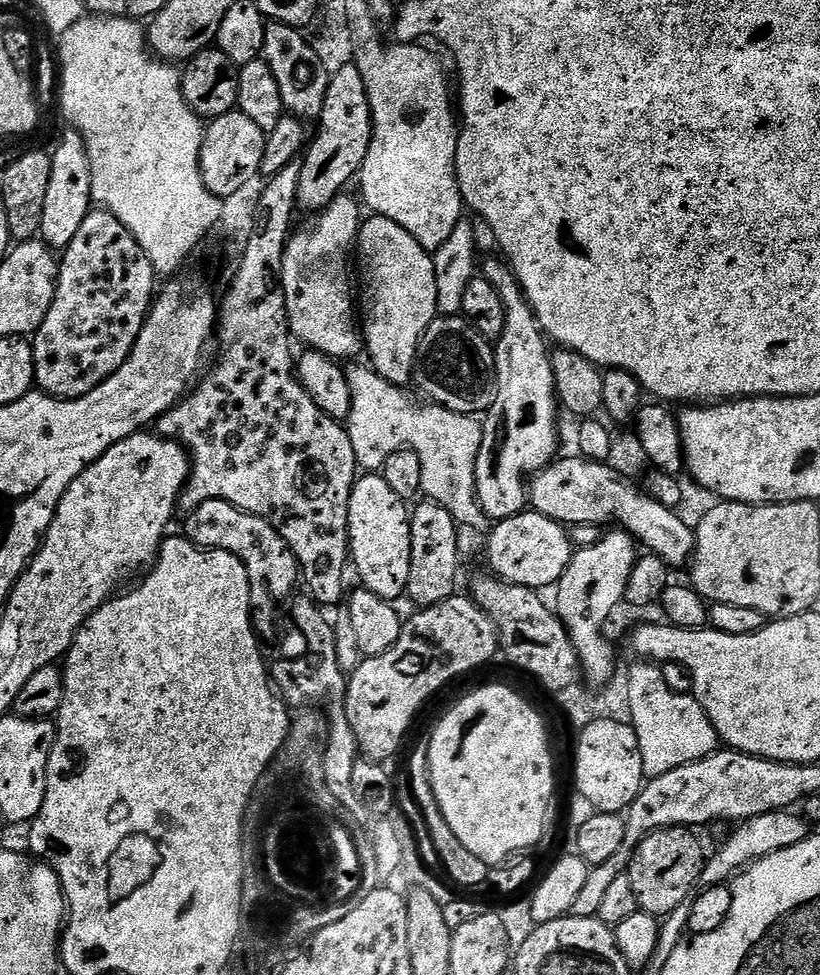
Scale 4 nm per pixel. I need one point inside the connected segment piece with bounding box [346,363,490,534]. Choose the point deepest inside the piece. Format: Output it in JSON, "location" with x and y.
{"location":[382,418]}

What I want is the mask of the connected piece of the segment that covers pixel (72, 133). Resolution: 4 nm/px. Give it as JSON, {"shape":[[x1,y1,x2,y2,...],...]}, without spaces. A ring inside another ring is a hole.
{"shape":[[68,130,61,138,60,145,51,149,50,155,50,186,46,186,46,202,42,206,42,226,38,236,49,248,63,250,70,246,74,234,78,234,78,226,82,226,86,214,93,211,92,171,84,139,75,130]]}

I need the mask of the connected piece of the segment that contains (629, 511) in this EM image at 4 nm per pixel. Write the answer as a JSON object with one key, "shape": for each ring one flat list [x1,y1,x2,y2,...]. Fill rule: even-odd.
{"shape":[[573,454,563,460,557,458,531,477,528,490,531,511,556,520,565,526,574,524,599,524,623,526,653,556,661,556,669,569,687,569,696,552,696,529,687,524,677,509,659,504,647,491,635,488,608,462,585,460]]}

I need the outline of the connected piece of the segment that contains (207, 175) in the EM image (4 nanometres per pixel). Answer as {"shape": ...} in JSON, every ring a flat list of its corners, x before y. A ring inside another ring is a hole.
{"shape":[[239,110,221,116,211,117,204,130,204,141,200,151,200,173,202,182,210,194,221,198,236,196,252,179,260,176,262,150,266,150,267,135,251,118,246,118]]}

